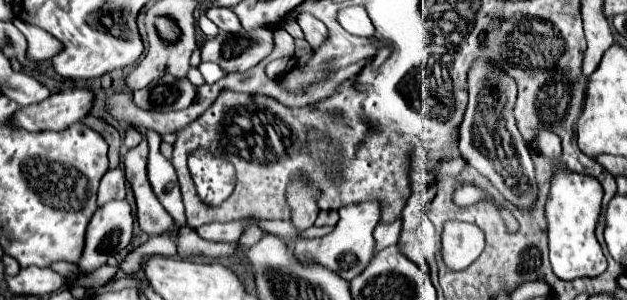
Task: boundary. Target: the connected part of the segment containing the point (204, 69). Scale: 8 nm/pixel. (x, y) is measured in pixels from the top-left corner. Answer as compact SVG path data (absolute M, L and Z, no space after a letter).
M200 63L198 65L198 69L200 69L200 73L202 73L202 77L204 77L204 81L206 83L214 83L214 81L218 81L222 75L226 75L216 63Z

